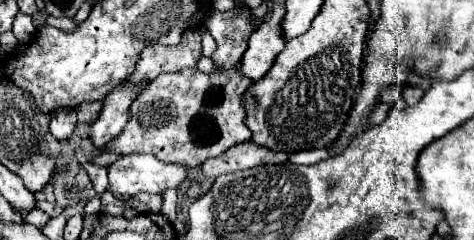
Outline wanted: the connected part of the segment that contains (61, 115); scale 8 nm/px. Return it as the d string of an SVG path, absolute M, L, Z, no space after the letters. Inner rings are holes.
M58 110L52 114L50 120L50 132L58 140L66 140L72 136L76 128L76 112L74 110Z

